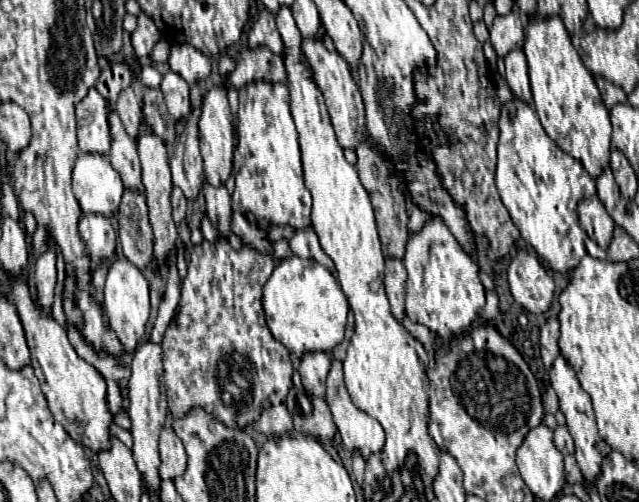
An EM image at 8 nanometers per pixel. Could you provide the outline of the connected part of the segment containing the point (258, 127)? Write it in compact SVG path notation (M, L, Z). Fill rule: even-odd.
M283 83L275 85L245 85L239 89L237 111L237 147L233 155L235 178L232 208L242 213L253 213L261 227L291 225L305 229L311 225L311 193L303 183L301 153L297 129L291 117L289 89Z

